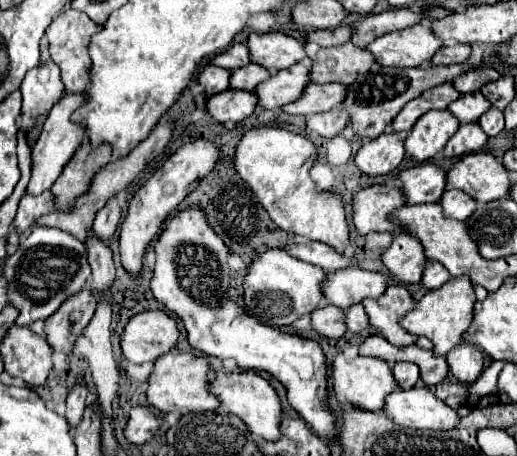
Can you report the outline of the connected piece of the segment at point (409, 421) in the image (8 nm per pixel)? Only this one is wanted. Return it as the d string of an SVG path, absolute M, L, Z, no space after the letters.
M428 388L396 390L388 396L384 414L404 428L422 430L452 430L458 426L460 416L456 410L446 406L444 400L436 398Z

